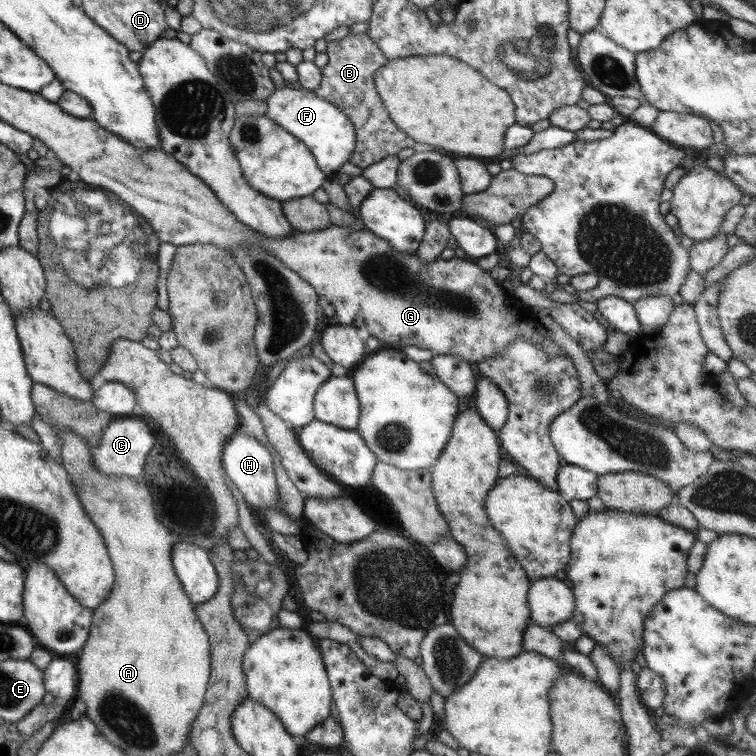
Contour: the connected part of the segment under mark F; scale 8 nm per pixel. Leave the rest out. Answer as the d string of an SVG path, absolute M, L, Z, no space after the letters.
M286 87L274 89L264 101L266 104L264 115L291 136L298 138L311 152L319 170L322 170L325 176L337 173L339 166L349 160L349 154L355 150L352 124L330 102L319 98L312 91L291 90Z

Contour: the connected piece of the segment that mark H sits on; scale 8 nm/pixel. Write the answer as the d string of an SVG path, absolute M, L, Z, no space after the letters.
M238 431L233 433L223 447L221 462L225 474L241 493L248 507L253 506L261 510L280 502L273 476L271 454L252 436L247 437Z

